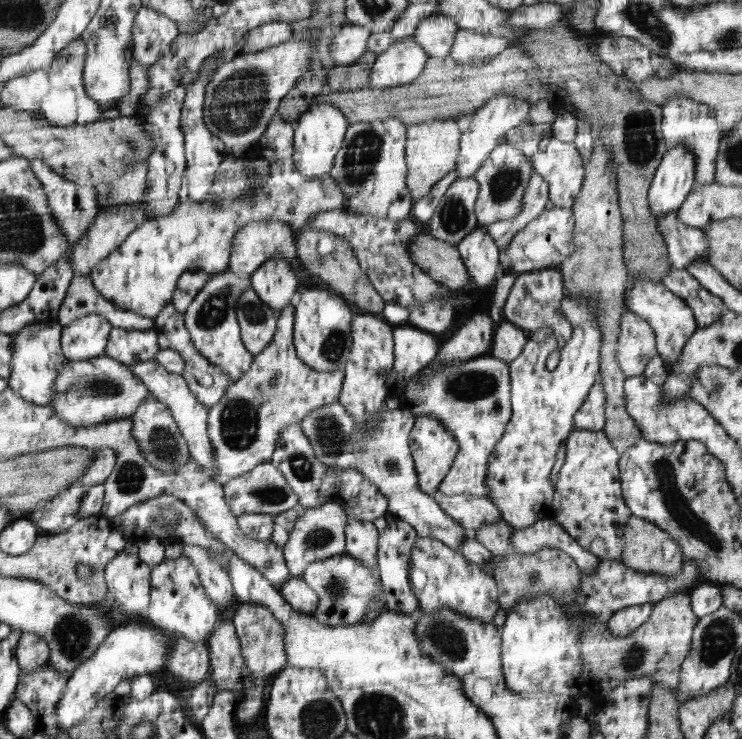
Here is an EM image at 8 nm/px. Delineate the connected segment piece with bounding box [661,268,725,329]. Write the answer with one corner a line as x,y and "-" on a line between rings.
670,269
661,282
693,309
698,328
709,327
721,319
725,309
723,300
706,290
686,269

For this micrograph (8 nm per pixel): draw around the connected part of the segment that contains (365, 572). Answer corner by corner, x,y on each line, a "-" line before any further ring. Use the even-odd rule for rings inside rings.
348,554
334,555
329,559
318,560
309,565
308,570
301,577
313,587
314,592
320,598
320,606
312,615
324,625
352,626
366,620
366,612
370,612
372,600
382,600
380,614
387,608
384,600
384,584
381,583
380,572
375,568
369,568
361,560

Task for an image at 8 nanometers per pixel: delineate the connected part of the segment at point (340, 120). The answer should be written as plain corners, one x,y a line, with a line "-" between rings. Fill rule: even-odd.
316,103
310,105
306,112
301,113
294,126
293,165
305,177
314,180
327,175
333,170
333,163
337,154
344,147
348,121
345,113
332,103

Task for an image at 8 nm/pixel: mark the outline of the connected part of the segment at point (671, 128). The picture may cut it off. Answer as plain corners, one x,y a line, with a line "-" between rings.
677,96
671,98
668,103
662,106
661,130
662,137
666,140
666,147
672,149
676,146
688,147
694,151
694,157
697,158
697,187
712,185
714,183
716,164
715,158
718,157
718,146
723,138
721,128
714,119
713,110
709,106
702,104
697,100
687,98
687,96

